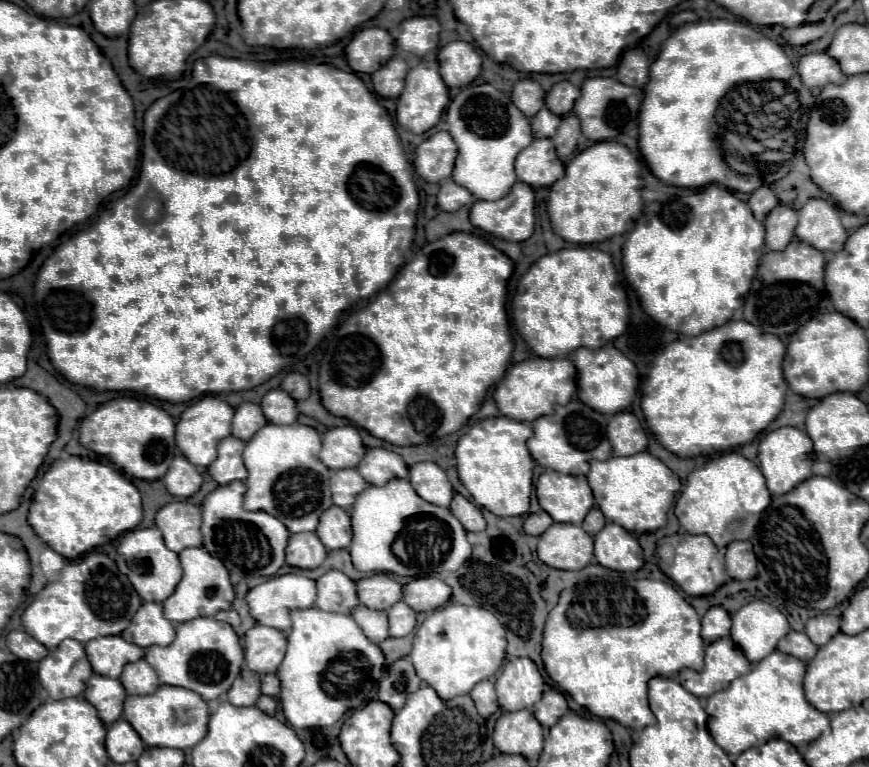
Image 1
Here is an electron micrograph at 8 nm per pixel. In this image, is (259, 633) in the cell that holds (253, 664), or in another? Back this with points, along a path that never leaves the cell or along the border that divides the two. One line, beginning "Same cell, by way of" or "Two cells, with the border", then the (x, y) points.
Same cell, by way of (252, 659), (252, 643)

